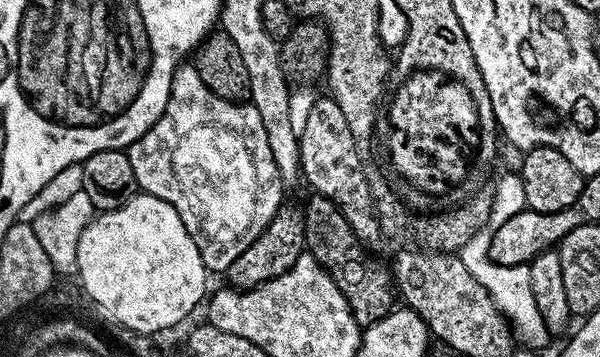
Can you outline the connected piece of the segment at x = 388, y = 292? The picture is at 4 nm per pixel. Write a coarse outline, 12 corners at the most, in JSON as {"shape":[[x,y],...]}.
{"shape":[[309,196],[307,252],[338,283],[361,327],[394,308],[387,264],[336,204]]}

